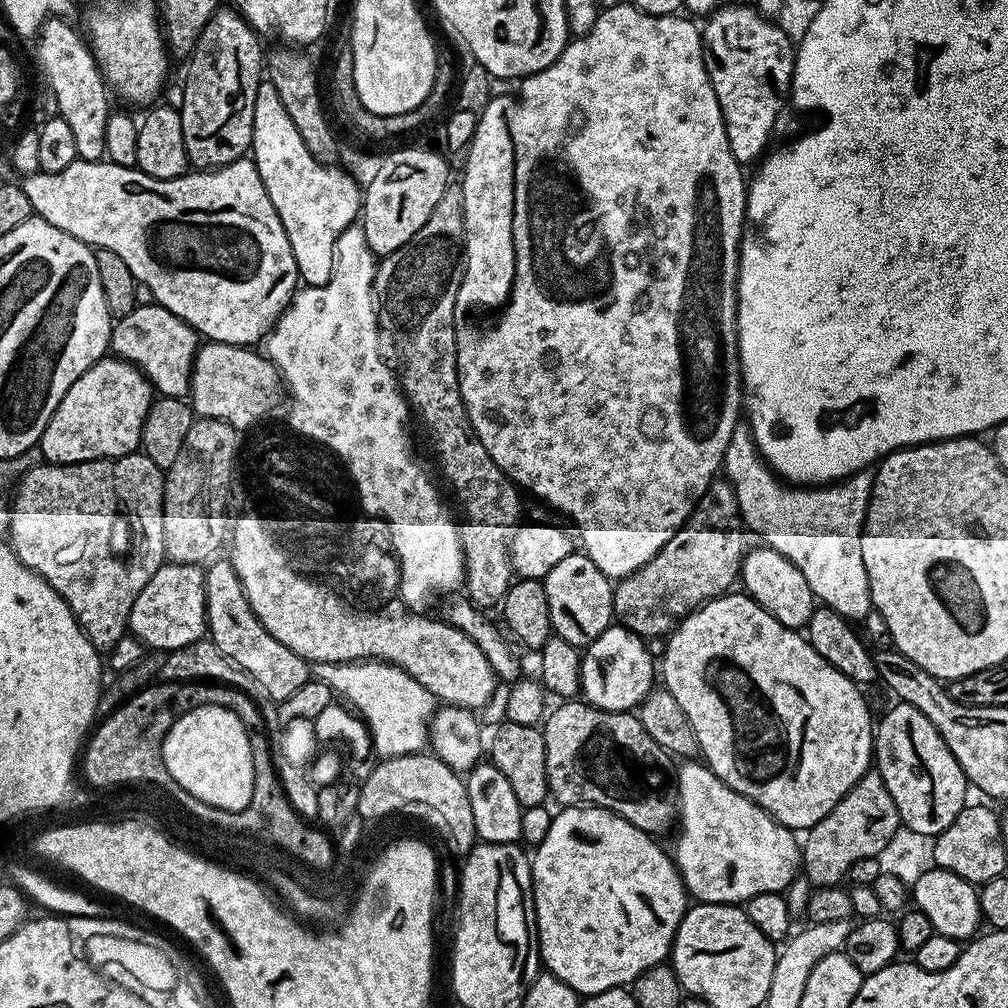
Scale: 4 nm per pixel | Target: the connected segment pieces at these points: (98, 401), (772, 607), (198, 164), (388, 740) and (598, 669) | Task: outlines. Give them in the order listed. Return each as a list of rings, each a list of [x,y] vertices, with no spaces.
[[[105,358],[92,364],[66,390],[58,410],[46,422],[46,430],[40,435],[39,446],[49,464],[81,464],[87,460],[106,460],[118,456],[129,456],[140,448],[142,426],[154,399],[154,389],[144,373],[127,360]]]
[[[759,546],[753,550],[745,551],[740,565],[740,580],[744,584],[743,591],[752,597],[762,610],[766,610],[782,626],[795,628],[797,630],[807,629],[813,612],[818,607],[816,595],[810,590],[810,585],[806,583],[806,578],[802,575],[802,570],[794,566],[778,550],[767,546]]]
[[[221,6],[206,22],[202,34],[196,39],[188,60],[188,73],[184,76],[184,93],[178,107],[182,118],[182,138],[186,142],[188,163],[196,170],[220,168],[241,159],[252,147],[254,130],[254,102],[258,98],[258,86],[266,68],[266,52],[260,49],[261,37],[255,28],[231,6]]]
[[[375,658],[346,663],[313,665],[313,677],[330,685],[337,694],[348,698],[367,724],[373,751],[383,759],[419,751],[428,742],[428,724],[436,708],[436,699],[412,675],[396,665]]]
[[[609,626],[594,642],[583,649],[580,657],[580,692],[594,708],[607,712],[635,709],[654,687],[652,656],[645,641],[636,632],[623,626]]]

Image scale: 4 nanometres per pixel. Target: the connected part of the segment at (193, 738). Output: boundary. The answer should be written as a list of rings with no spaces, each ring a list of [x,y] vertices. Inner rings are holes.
[[[202,704],[173,719],[164,739],[164,765],[170,778],[203,804],[230,814],[239,814],[250,806],[254,794],[252,741],[244,723],[222,706]]]

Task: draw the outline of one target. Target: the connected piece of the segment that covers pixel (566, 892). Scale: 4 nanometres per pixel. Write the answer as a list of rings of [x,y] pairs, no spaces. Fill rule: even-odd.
[[[568,806],[560,810],[560,813],[557,811],[553,815],[552,825],[546,834],[546,838],[542,838],[542,842],[535,845],[534,851],[531,853],[532,902],[530,908],[531,911],[536,913],[534,936],[538,941],[539,959],[541,956],[544,959],[543,967],[562,982],[566,982],[566,986],[570,986],[581,997],[597,996],[598,993],[611,988],[631,985],[632,980],[638,978],[638,974],[642,974],[650,966],[663,964],[669,959],[672,939],[675,938],[678,926],[690,907],[690,897],[673,857],[669,853],[667,856],[652,840],[655,839],[649,833],[643,832],[640,828],[635,828],[633,824],[626,822],[621,816],[615,816],[613,812],[607,812],[605,808]]]

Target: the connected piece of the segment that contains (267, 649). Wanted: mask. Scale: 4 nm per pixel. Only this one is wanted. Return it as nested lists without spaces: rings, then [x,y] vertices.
[[[213,559],[207,565],[204,574],[206,614],[208,615],[207,635],[216,643],[218,650],[222,650],[222,654],[226,654],[226,658],[230,658],[242,670],[246,670],[246,674],[250,674],[250,678],[257,680],[270,693],[272,700],[279,702],[290,698],[290,694],[294,694],[294,690],[298,690],[298,686],[302,686],[309,680],[309,661],[294,654],[294,650],[282,646],[282,642],[278,642],[278,638],[274,638],[274,634],[270,634],[266,630],[266,626],[262,626],[262,622],[258,622],[254,610],[250,610],[250,602],[242,590],[242,582],[238,582],[238,574],[234,570],[231,559],[220,559]]]

